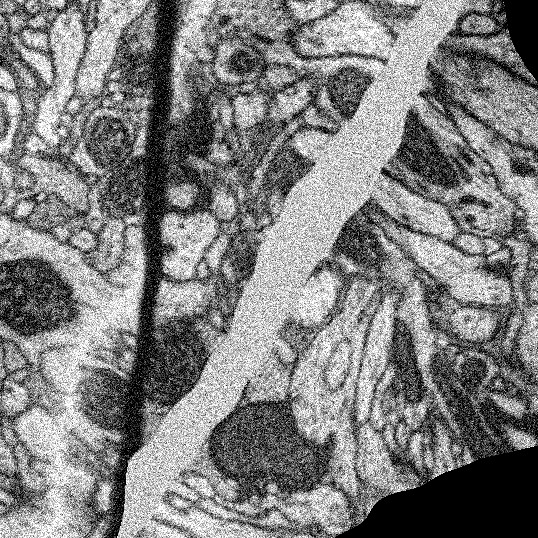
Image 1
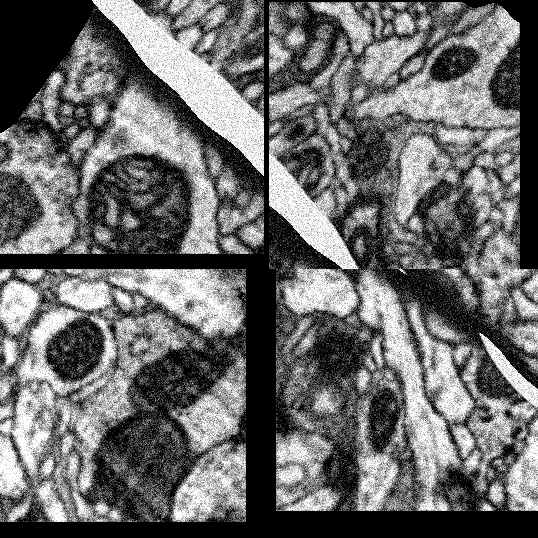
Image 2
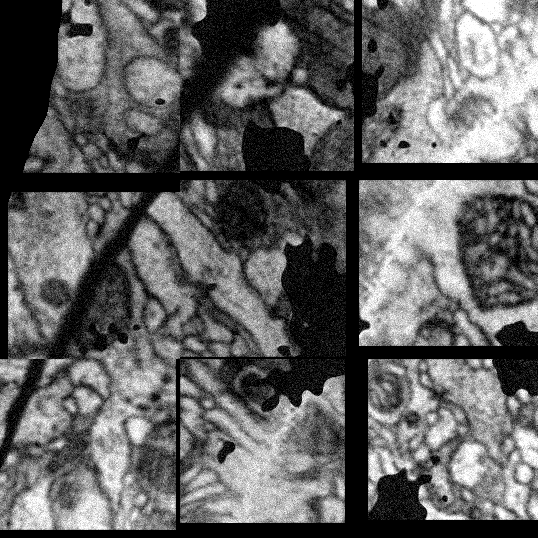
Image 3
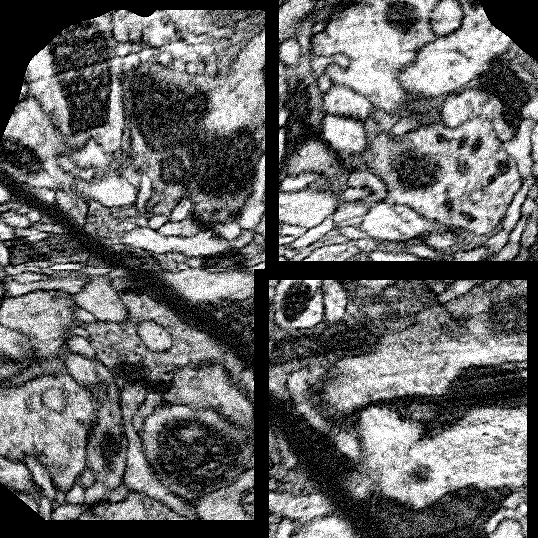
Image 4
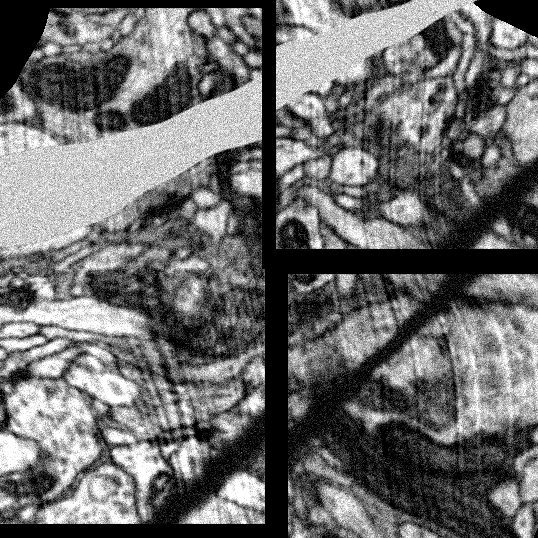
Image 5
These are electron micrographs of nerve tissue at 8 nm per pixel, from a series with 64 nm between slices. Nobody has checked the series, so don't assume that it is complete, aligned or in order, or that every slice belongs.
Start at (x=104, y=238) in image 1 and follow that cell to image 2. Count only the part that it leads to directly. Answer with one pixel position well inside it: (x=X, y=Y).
(x=246, y=206)

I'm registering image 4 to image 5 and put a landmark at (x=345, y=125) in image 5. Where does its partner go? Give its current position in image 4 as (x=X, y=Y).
(x=387, y=174)

